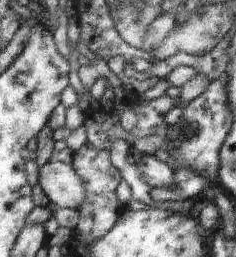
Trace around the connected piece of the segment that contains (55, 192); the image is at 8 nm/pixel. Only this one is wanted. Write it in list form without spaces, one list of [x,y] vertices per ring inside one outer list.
[[[48,162],[40,169],[39,186],[56,208],[79,209],[86,198],[84,184],[72,164]]]

